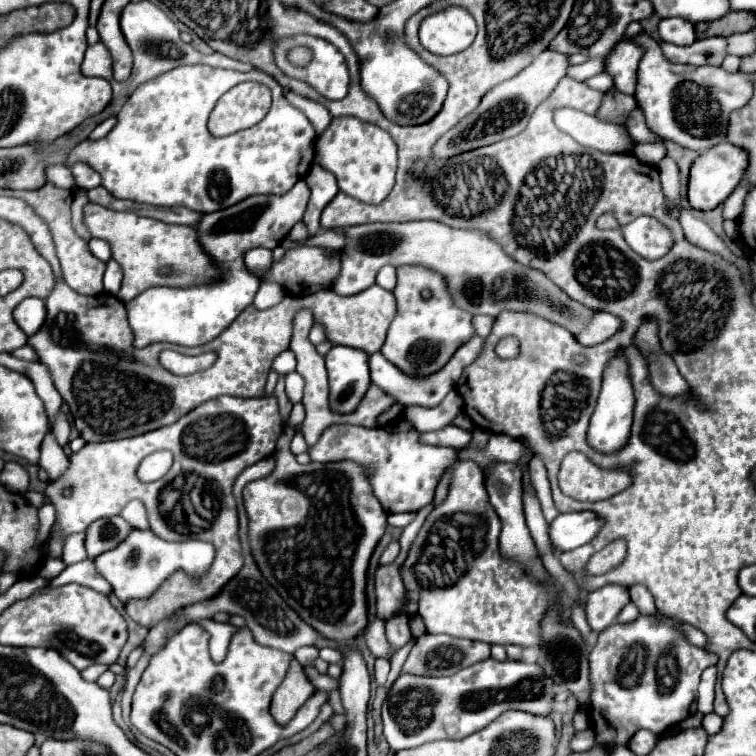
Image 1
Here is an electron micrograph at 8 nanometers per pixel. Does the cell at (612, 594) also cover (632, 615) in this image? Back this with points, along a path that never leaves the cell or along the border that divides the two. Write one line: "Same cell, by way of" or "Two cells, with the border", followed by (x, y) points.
Two cells, with the border (615, 623), (618, 614), (620, 614), (620, 612), (626, 607), (626, 604), (629, 604), (631, 601)

